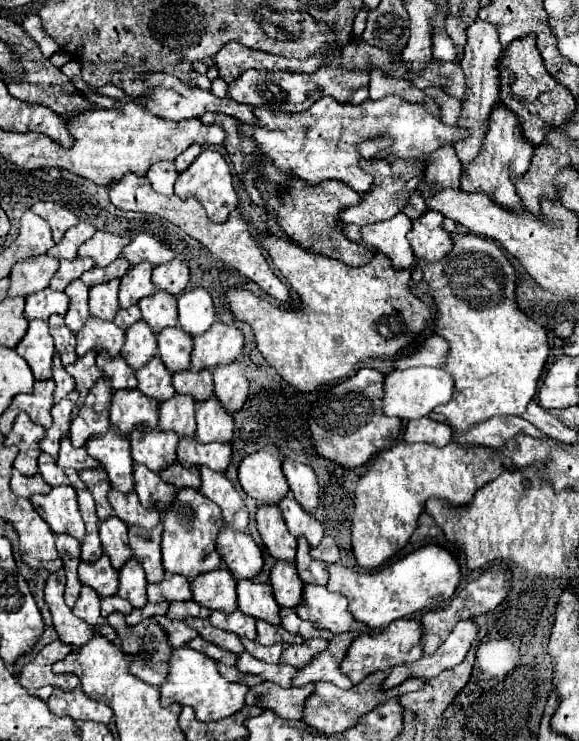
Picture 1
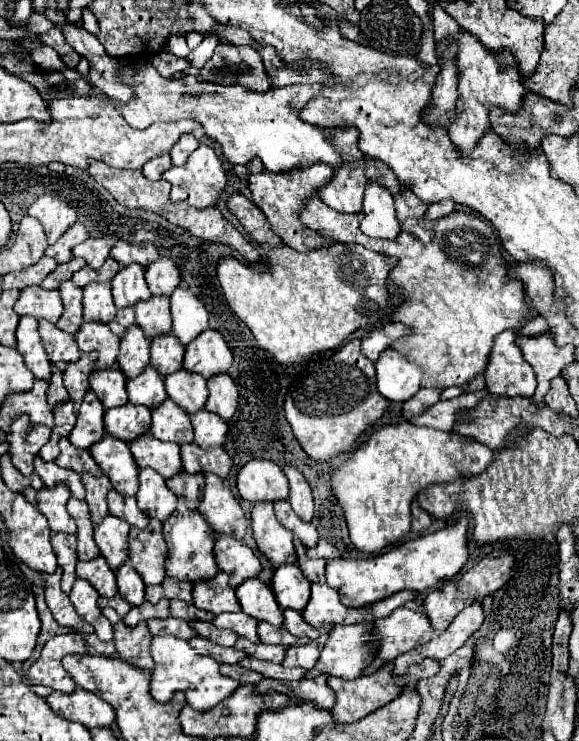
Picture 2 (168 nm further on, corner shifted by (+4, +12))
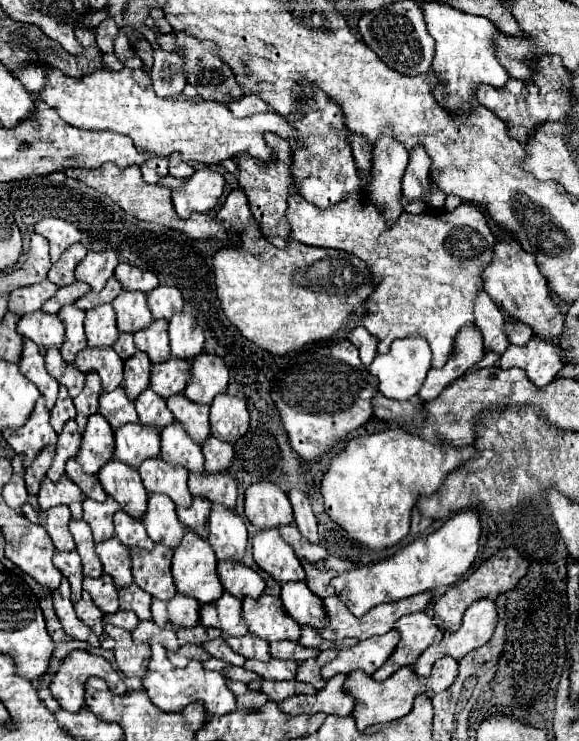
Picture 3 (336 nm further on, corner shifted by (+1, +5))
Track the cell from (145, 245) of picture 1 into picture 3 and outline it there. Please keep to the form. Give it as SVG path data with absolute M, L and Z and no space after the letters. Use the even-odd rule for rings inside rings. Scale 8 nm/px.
M119 263L115 267L115 277L125 289L135 289L135 291L145 291L145 293L149 293L151 289L159 285L157 277L151 271L143 271L129 263Z

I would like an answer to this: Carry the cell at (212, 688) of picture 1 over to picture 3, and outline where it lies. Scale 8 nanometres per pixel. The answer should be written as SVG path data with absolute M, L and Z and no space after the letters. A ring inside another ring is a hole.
M159 643L151 645L151 661L147 675L143 677L143 689L147 691L151 703L167 713L175 713L193 701L203 701L203 707L209 715L223 715L237 709L235 695L227 689L223 675L219 675L217 671L203 669L199 661L189 661L185 669L179 669L167 659L167 651Z

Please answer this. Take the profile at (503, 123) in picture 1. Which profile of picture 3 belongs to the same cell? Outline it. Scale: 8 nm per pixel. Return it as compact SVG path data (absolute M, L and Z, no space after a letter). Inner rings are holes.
M425 3L421 9L425 15L427 33L435 39L433 71L439 83L433 89L433 97L443 109L447 109L449 113L463 113L463 105L473 103L475 89L479 85L491 85L495 89L507 85L509 75L501 67L495 49L499 29L487 17L455 11L453 7L441 3Z

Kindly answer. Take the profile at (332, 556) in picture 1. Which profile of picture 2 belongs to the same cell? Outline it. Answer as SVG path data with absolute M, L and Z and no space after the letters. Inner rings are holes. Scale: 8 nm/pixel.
M322 538L314 548L310 548L310 550L308 550L308 556L310 556L310 558L334 560L334 558L340 558L340 552L338 552L338 548L334 548L330 542L326 542L326 540Z

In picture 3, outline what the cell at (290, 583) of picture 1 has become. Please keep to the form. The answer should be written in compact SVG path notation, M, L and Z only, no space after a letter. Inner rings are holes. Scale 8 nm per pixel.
M291 581L281 587L281 601L285 611L301 625L307 623L315 629L327 625L323 601L317 595L311 595L309 587L303 581Z

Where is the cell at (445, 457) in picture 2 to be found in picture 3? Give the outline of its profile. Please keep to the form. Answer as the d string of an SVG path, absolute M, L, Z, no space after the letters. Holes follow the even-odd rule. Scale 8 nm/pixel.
M399 427L355 437L331 459L323 475L321 493L325 511L351 539L371 551L383 551L407 537L411 509L417 499L435 493L451 471L475 457L473 453L477 453L475 447L455 449L451 445L433 445Z

